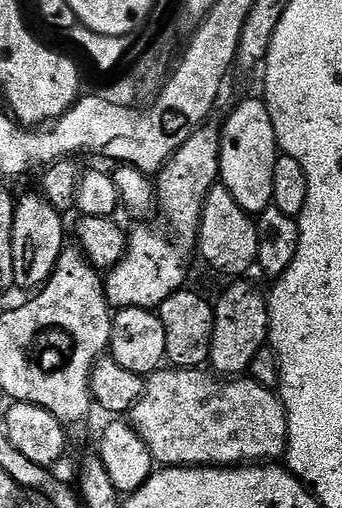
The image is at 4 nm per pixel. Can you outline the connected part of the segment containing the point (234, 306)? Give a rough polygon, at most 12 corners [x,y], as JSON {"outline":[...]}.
{"outline":[[234,282],[214,304],[209,367],[238,378],[265,349],[268,300]]}

